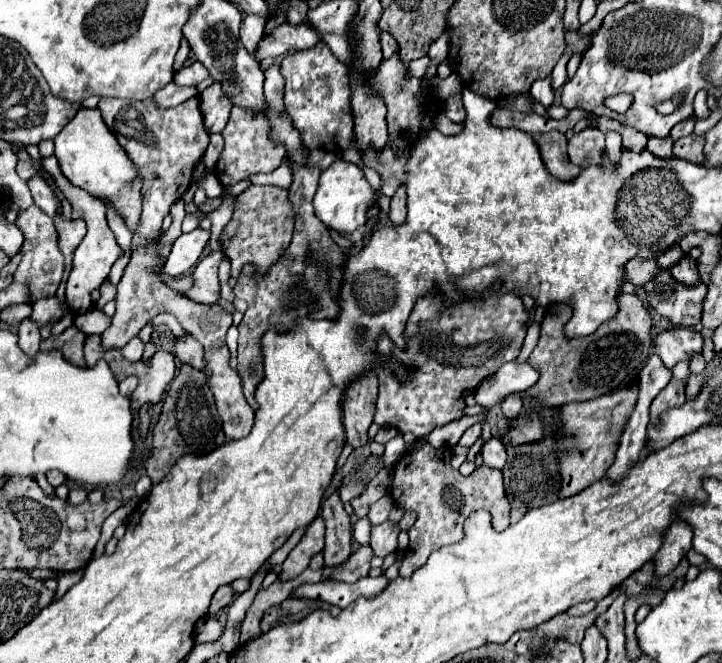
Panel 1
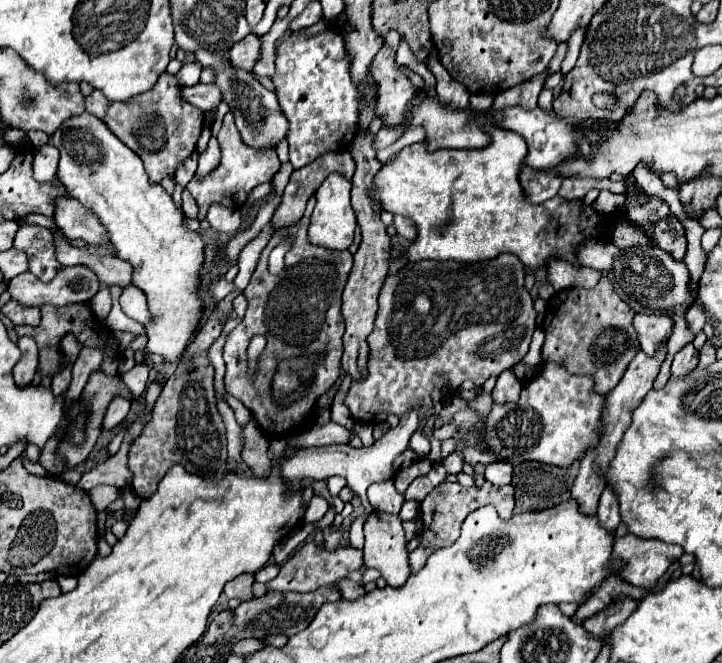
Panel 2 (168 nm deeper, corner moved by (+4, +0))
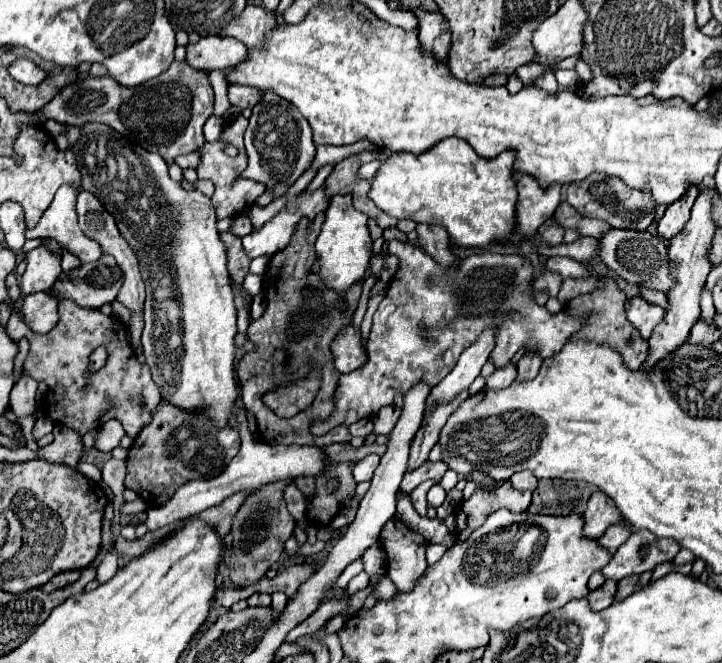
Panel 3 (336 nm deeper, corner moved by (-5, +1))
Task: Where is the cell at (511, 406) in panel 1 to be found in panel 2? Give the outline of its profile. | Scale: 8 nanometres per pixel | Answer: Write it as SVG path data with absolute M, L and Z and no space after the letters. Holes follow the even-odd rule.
M506 369L504 373L498 375L496 387L492 391L492 399L494 399L494 403L512 403L512 401L518 401L520 389L522 389L522 383L514 377L514 373L510 369Z

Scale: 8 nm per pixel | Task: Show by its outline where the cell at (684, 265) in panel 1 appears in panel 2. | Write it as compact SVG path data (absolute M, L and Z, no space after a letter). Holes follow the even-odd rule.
M670 215L668 219L660 219L658 225L654 227L654 231L650 231L646 235L654 239L654 245L664 249L666 253L672 253L672 257L676 257L676 261L684 259L686 235L684 235L682 223L674 215Z

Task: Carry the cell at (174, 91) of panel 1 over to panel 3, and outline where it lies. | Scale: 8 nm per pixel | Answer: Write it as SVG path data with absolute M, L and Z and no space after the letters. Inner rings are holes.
M229 84L229 100L233 106L237 106L239 110L245 108L253 108L253 104L261 102L261 96L265 92L257 90L257 88L249 88L249 86L239 86L239 84Z

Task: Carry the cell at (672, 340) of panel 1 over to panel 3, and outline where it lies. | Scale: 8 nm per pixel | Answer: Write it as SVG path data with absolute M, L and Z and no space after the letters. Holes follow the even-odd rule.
M635 296L635 298L627 298L625 302L625 312L627 312L627 320L639 330L641 338L649 338L653 328L661 322L665 310L655 306L655 304L649 304L647 300L643 300L641 296Z

